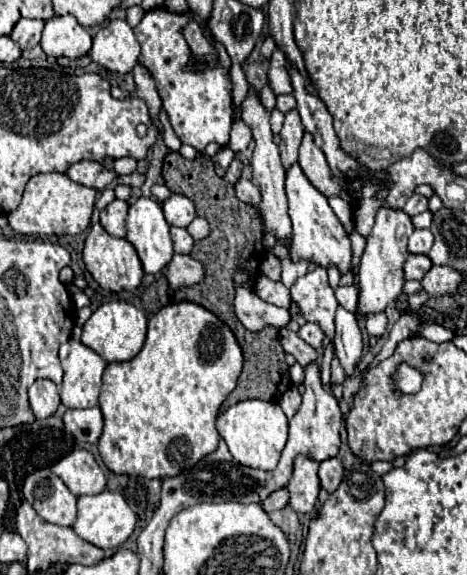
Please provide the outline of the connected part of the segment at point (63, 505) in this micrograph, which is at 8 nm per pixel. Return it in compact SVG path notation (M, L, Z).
M50 469L30 473L24 481L22 493L42 519L66 527L76 521L76 497Z

